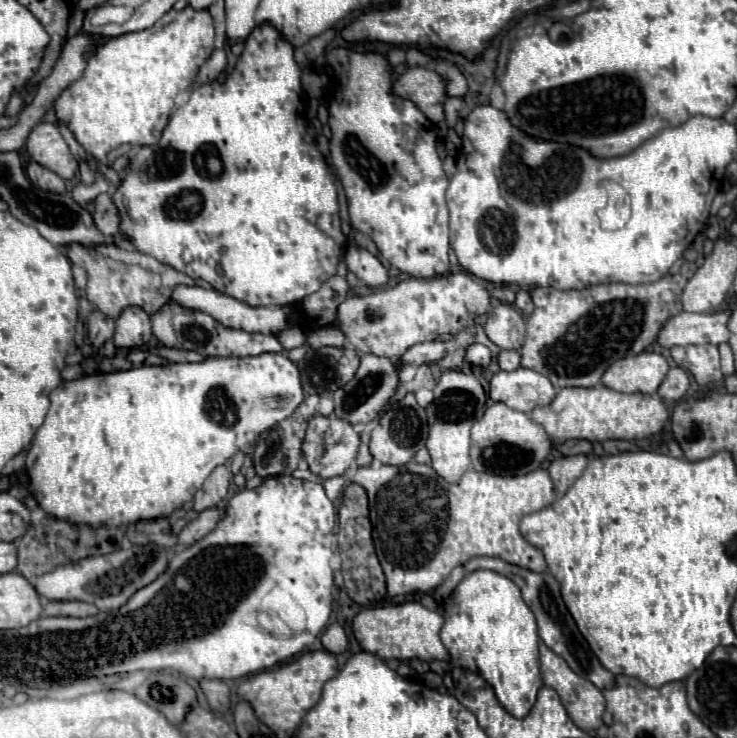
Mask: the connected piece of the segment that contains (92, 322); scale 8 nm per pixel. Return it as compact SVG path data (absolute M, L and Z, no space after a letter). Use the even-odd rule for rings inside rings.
M92 311L86 324L87 336L95 348L100 348L114 335L114 319L100 311Z

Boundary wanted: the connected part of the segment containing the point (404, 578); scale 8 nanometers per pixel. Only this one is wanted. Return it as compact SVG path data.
M410 461L400 467L392 467L392 465L360 467L356 469L352 481L362 485L368 493L372 539L374 539L376 555L386 575L390 597L406 595L412 591L422 591L422 593L434 591L438 585L442 585L448 579L450 571L456 565L464 565L472 555L500 557L512 565L536 573L546 571L544 555L536 547L532 547L518 531L518 523L524 515L548 507L556 497L554 485L546 469L536 469L534 473L526 473L518 477L500 477L500 475L494 477L488 473L478 473L473 468L466 471L458 483L448 483L440 475L436 475L430 465L420 465Z

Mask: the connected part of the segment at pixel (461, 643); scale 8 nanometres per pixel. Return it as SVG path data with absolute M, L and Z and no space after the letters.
M472 571L452 591L442 613L444 613L444 627L440 631L440 639L450 653L450 663L454 667L462 667L484 677L496 691L500 705L510 715L526 717L536 701L538 689L542 687L540 661L538 661L538 631L534 613L522 601L520 589L514 585L514 581L496 571Z

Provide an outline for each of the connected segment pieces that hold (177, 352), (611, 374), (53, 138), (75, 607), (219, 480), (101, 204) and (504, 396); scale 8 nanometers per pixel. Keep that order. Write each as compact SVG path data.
M158 347L158 353L174 363L184 363L184 361L202 361L204 357L194 353L194 351L184 351L184 349L170 349L170 347Z
M654 351L614 361L602 383L618 393L654 393L668 371L668 361Z
M38 123L26 141L26 149L32 161L48 167L62 179L72 179L78 169L78 161L54 123Z
M44 601L42 617L92 617L98 613L96 605L78 601Z
M220 465L214 469L214 473L206 479L204 487L196 493L194 497L194 511L202 513L210 507L218 507L224 503L228 495L228 485L230 485L230 471L226 465Z
M100 193L100 195L94 199L94 205L96 205L96 209L94 209L92 217L94 217L96 229L98 229L102 235L106 235L106 237L118 233L120 217L118 217L118 213L116 213L116 205L112 203L110 195L108 195L108 193Z
M524 367L510 373L498 371L490 379L490 399L506 403L508 407L526 415L530 415L534 407L548 405L554 395L556 389L544 375Z

